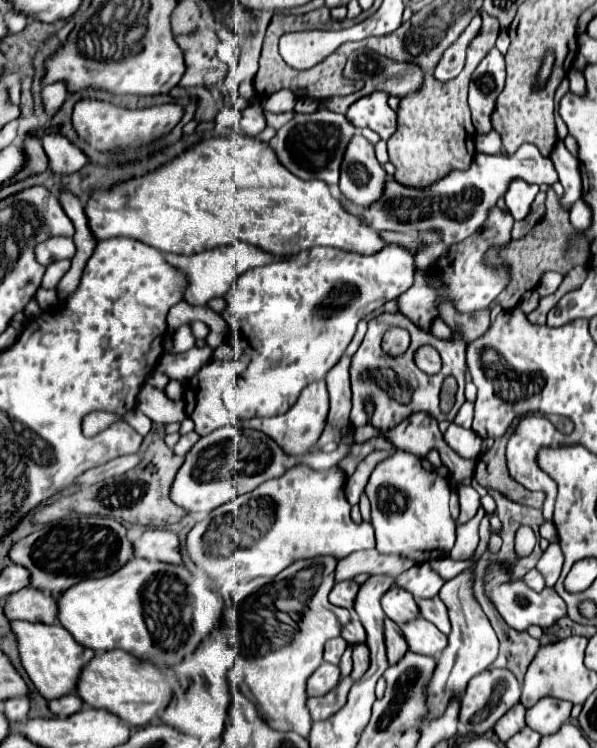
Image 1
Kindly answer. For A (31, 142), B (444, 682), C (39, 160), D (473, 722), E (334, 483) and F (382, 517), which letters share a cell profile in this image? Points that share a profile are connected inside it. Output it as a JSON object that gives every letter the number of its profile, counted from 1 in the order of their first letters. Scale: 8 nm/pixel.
{"A":1,"B":2,"C":1,"D":3,"E":4,"F":5}

